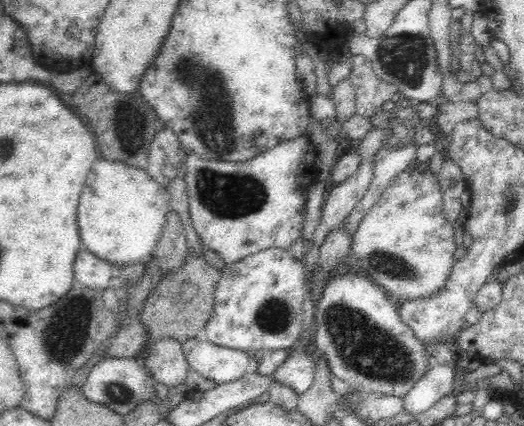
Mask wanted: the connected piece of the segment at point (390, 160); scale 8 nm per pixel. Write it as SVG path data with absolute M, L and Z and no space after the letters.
M407 142L403 148L385 147L375 157L374 176L365 195L356 203L351 213L346 217L347 230L354 234L360 219L379 201L389 183L399 177L405 169L411 168L411 163L417 157L417 142Z

